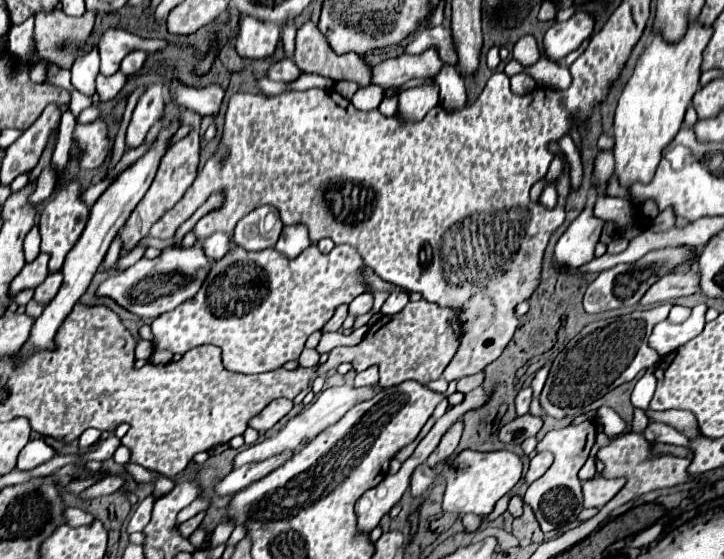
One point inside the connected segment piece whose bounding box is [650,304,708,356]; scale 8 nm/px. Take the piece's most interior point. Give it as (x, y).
(666, 337)

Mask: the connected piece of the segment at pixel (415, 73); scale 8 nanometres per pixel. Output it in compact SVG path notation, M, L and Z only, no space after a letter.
M428 48L422 54L400 54L396 58L388 58L386 62L374 66L372 82L378 86L404 86L412 80L432 82L434 76L442 70L444 62L436 54L436 48Z

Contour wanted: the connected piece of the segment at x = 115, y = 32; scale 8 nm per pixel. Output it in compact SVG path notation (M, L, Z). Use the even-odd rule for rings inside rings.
M112 26L108 30L102 32L100 36L100 72L104 76L110 76L118 70L122 58L126 54L130 54L132 50L162 50L168 42L160 40L160 38L142 38L138 34L132 34L124 28Z

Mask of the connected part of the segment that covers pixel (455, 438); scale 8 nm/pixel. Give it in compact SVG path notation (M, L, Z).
M460 418L460 422L454 422L454 424L452 424L452 430L448 430L448 434L444 434L444 438L440 440L440 446L428 456L426 462L428 462L430 466L434 466L436 462L446 460L446 458L456 450L458 442L460 442L460 436L462 436L462 430L464 430L464 422L462 422L462 418Z

